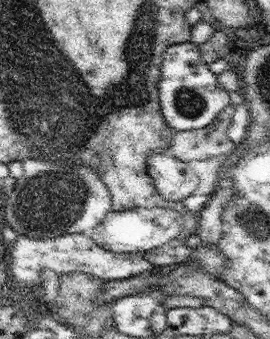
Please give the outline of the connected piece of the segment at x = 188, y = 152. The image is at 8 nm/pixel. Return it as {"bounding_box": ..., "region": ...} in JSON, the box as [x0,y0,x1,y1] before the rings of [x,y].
{"bounding_box":[167,104,235,161],"region":[[[229,104],[209,127],[174,132],[172,144],[167,147],[167,151],[181,161],[201,159],[203,153],[209,153],[211,161],[215,157],[230,155],[234,151],[234,143],[229,139],[227,129],[231,125],[235,108],[235,104]]]}

